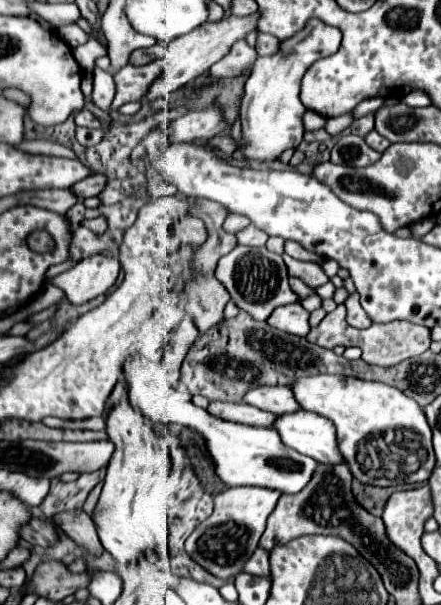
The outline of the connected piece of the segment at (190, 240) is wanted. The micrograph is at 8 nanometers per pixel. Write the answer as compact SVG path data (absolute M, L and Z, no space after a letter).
M184 217L176 225L176 237L182 245L202 245L208 239L208 229L198 217Z

